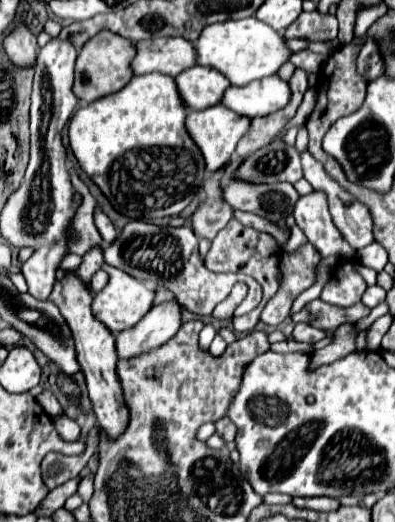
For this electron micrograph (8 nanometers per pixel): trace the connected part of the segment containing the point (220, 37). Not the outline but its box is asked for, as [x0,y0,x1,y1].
[195,17,293,85]

